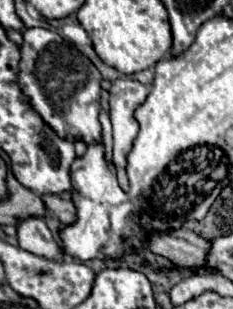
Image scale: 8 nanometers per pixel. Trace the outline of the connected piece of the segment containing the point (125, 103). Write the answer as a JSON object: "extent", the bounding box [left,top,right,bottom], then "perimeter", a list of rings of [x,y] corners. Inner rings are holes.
{"extent":[110,79,148,191],"perimeter":[[[116,79],[110,87],[110,117],[114,129],[114,163],[118,169],[118,183],[128,191],[128,177],[124,171],[126,153],[138,133],[138,123],[134,119],[134,109],[146,99],[148,89],[130,79]]]}

